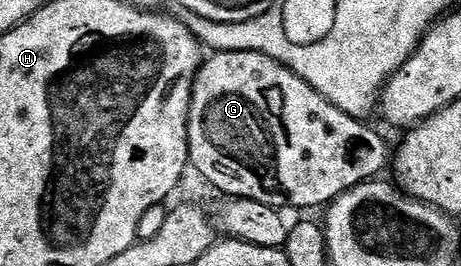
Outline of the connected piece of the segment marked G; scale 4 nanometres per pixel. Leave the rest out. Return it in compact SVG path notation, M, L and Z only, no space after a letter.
M224 50L210 55L195 71L195 81L191 84L191 107L189 108L189 120L187 121L187 149L189 162L205 181L211 186L216 186L223 196L237 198L251 198L266 206L284 208L283 206L320 206L326 207L335 201L344 190L351 190L362 182L370 182L378 179L379 174L388 166L393 158L393 150L387 147L387 142L375 130L363 126L360 119L352 114L346 114L341 108L337 108L321 92L314 90L310 84L297 76L288 66L282 66L277 60L260 54L257 50Z

